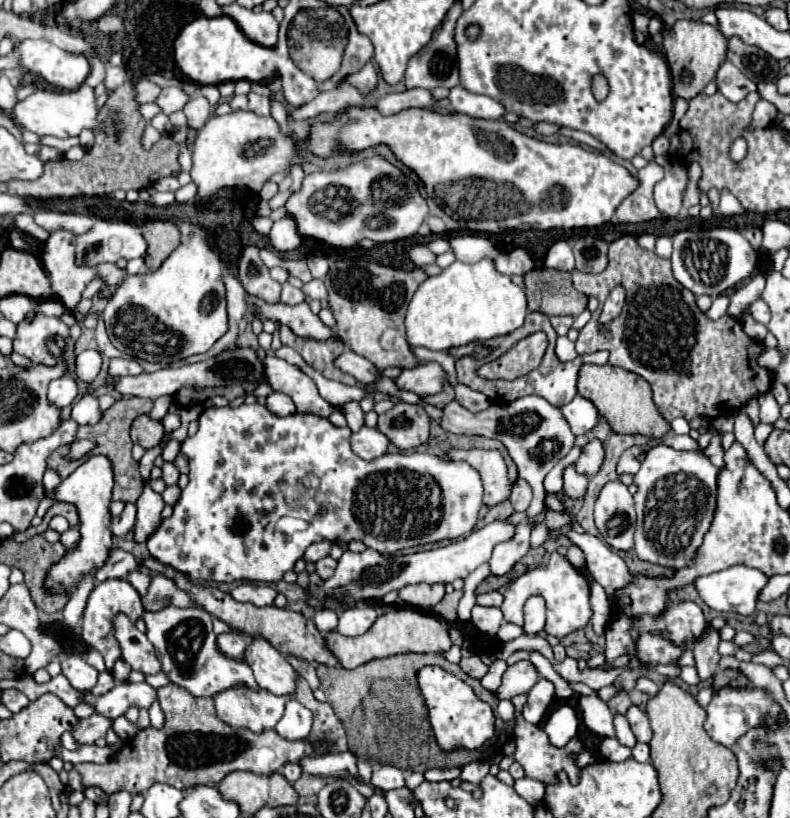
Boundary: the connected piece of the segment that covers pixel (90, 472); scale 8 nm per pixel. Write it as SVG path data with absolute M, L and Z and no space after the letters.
M91 455L87 457L65 481L59 483L55 491L49 491L49 495L57 502L73 503L79 511L79 527L81 527L81 539L73 549L67 549L67 553L51 565L45 589L47 593L71 593L81 583L83 575L95 575L97 569L105 565L109 559L109 553L113 549L113 535L111 535L111 493L113 493L113 465L105 455Z

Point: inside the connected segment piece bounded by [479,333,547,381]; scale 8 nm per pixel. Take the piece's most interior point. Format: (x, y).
(527, 354)

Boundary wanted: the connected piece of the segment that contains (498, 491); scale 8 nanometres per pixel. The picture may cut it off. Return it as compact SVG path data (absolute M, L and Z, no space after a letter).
M469 449L469 451L455 451L451 453L451 459L463 459L471 467L475 467L481 475L481 481L485 485L485 505L495 505L509 497L511 483L507 479L507 465L499 451L481 451L481 449Z

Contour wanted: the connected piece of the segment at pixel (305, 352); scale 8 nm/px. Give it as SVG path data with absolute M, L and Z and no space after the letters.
M285 325L279 331L281 335L281 343L287 347L293 347L303 359L305 363L309 363L313 369L317 369L319 373L323 373L327 379L335 379L341 381L345 385L357 385L357 381L343 373L339 367L335 367L335 359L343 353L343 343L341 341L299 341L299 337L295 337L291 333L291 329L287 329Z

